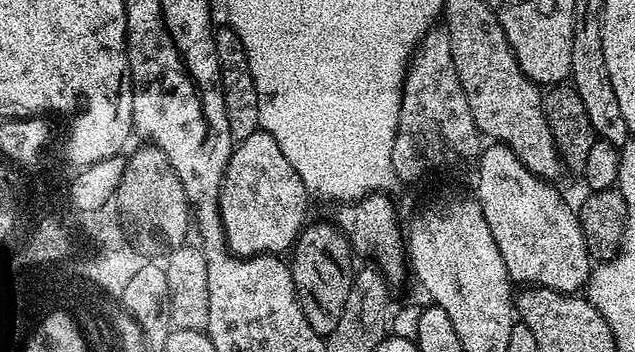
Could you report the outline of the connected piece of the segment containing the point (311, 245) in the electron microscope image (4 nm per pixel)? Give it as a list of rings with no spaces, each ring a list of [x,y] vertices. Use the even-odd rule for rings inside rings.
[[[323,222],[304,225],[299,237],[289,254],[289,265],[293,276],[293,288],[299,301],[299,308],[309,328],[320,336],[333,332],[337,320],[345,308],[346,297],[349,296],[352,284],[352,271],[347,271],[339,250],[349,245],[349,239],[338,225],[326,226]],[[291,257],[291,258],[290,258]]]

